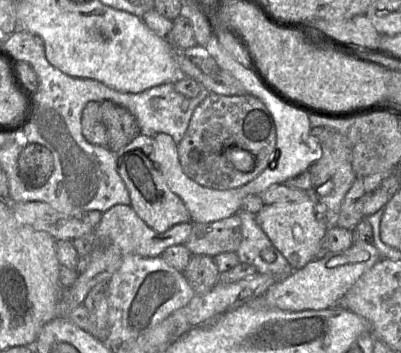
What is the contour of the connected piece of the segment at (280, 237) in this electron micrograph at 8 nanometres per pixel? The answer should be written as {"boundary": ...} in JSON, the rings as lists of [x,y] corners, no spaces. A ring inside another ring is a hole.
{"boundary":[[[315,197],[300,202],[264,205],[256,213],[256,221],[293,270],[300,270],[315,259],[318,245],[330,227],[325,215],[325,207]]]}

